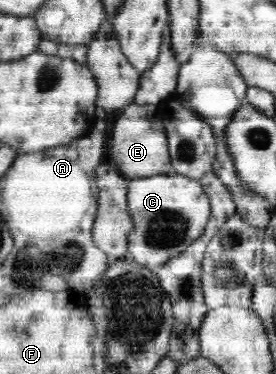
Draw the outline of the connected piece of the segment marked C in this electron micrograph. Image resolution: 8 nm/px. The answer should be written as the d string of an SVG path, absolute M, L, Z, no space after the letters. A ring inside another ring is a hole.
M175 172L129 181L127 204L133 221L127 238L128 256L151 271L185 252L193 240L203 236L211 216L209 196L201 183Z

